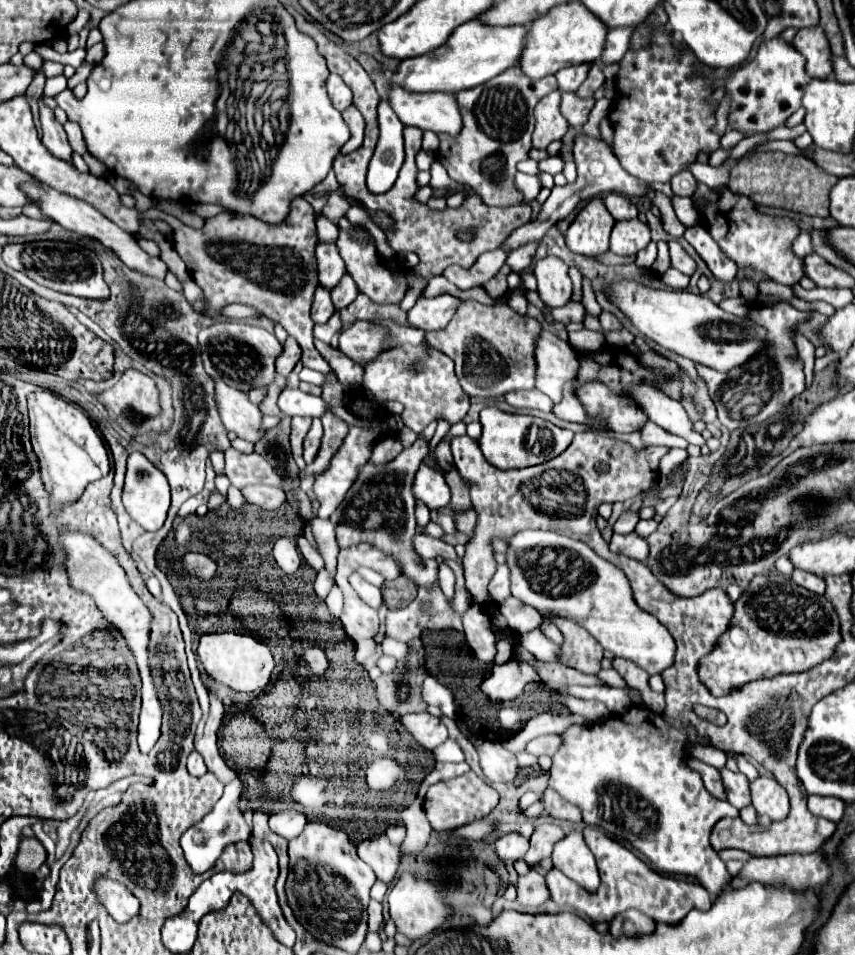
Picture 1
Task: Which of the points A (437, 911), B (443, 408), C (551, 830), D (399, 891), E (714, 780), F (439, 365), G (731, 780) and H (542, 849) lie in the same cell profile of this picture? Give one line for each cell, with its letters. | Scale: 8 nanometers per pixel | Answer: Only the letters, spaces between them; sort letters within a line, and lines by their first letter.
A D
B F
C H
E
G

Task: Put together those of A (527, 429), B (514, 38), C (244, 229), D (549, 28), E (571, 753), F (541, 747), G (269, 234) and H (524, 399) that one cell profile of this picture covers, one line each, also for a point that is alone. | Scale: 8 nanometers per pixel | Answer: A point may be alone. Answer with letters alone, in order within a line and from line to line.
A
B
C G
D
E
F
H

